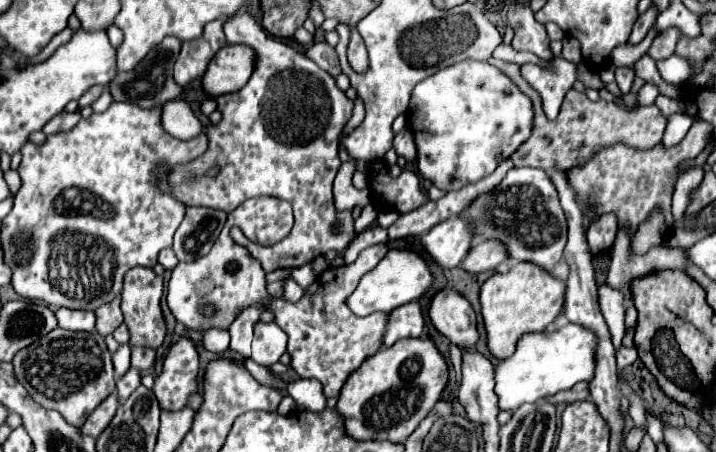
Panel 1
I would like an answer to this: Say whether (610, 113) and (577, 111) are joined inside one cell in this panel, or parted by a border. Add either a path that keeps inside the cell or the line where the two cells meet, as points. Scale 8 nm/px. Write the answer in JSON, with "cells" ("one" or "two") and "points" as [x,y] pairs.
{"cells":"one","points":[[594,107]]}

